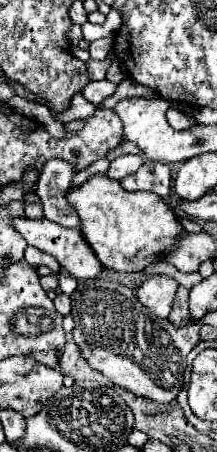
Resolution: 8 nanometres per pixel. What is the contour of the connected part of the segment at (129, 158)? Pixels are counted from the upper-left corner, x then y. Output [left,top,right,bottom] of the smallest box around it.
[108,154,144,180]

